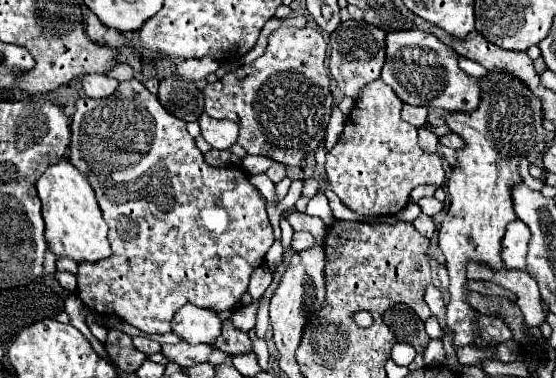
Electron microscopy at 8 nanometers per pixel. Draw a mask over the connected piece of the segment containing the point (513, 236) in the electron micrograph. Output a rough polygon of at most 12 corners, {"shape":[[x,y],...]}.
{"shape":[[518,219],[506,227],[502,261],[506,269],[526,271],[532,233]]}

